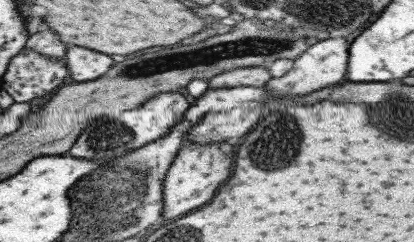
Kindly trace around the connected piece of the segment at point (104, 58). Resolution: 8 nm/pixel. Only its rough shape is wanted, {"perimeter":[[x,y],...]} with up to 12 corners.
{"perimeter":[[67,47],[73,82],[96,79],[112,65],[108,55]]}

